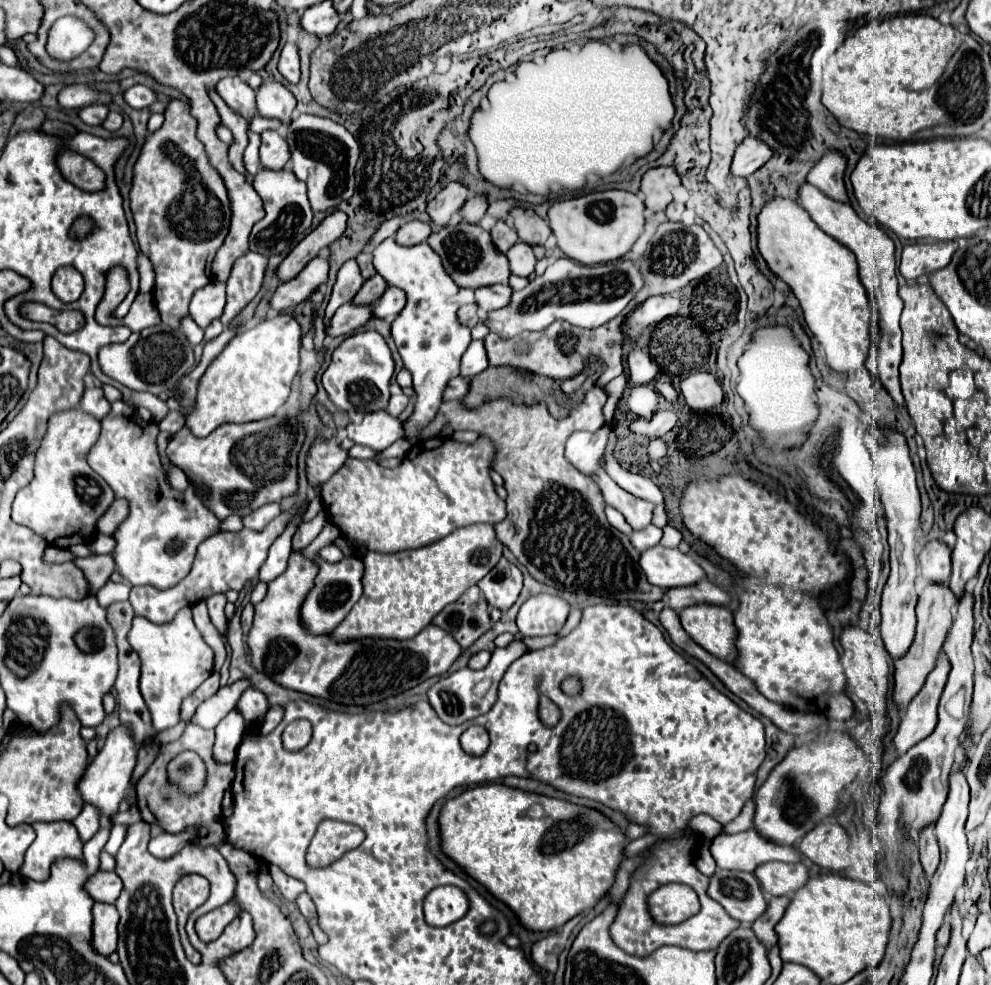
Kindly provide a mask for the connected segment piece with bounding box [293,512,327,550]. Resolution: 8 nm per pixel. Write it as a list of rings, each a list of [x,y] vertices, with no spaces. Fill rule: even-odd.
[[[319,512],[313,520],[303,522],[303,524],[297,528],[297,532],[293,534],[293,548],[295,548],[295,550],[301,550],[301,548],[309,546],[309,544],[317,538],[317,534],[321,532],[321,528],[323,528],[325,524],[327,524],[327,514],[325,514],[325,512]]]

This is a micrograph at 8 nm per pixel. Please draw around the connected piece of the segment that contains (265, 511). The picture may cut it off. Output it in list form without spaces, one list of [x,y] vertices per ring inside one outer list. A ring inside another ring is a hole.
[[[277,502],[265,504],[259,510],[255,510],[253,514],[245,516],[243,518],[243,524],[245,524],[245,528],[251,528],[251,530],[263,530],[279,512],[281,512],[281,508],[279,508]]]

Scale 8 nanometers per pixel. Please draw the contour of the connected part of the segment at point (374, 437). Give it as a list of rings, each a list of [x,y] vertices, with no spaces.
[[[385,410],[365,414],[365,418],[359,424],[347,426],[347,436],[355,444],[369,446],[375,452],[381,452],[389,448],[393,442],[401,438],[403,424],[399,418],[389,416]]]

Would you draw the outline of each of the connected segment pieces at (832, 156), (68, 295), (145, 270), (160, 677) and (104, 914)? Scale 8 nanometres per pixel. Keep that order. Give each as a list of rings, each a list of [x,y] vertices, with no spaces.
[[[827,152],[809,172],[807,180],[815,188],[821,188],[825,196],[837,202],[849,202],[847,190],[843,184],[843,172],[845,172],[845,158],[839,152]]]
[[[63,266],[55,272],[51,288],[61,302],[75,302],[83,292],[83,276],[73,266]]]
[[[139,254],[137,262],[139,262],[139,274],[141,274],[141,292],[151,292],[153,290],[153,268],[151,268],[151,262],[143,254]]]
[[[181,608],[177,612],[177,616],[167,624],[153,624],[151,620],[147,620],[143,616],[135,616],[133,628],[129,630],[127,640],[133,646],[133,650],[137,650],[139,658],[141,658],[141,694],[145,698],[149,712],[151,712],[153,728],[157,732],[173,728],[181,720],[181,714],[179,714],[181,702],[187,696],[191,696],[211,676],[211,672],[213,672],[213,650],[203,640],[203,634],[197,630],[197,626],[193,624],[191,608]]]
[[[95,902],[93,906],[93,948],[109,956],[117,948],[117,908],[113,904]]]

